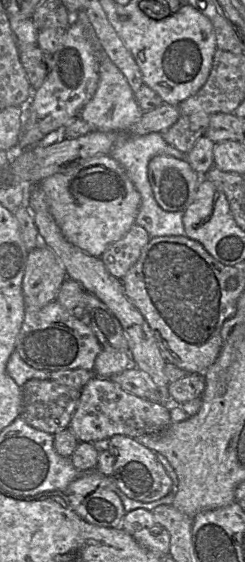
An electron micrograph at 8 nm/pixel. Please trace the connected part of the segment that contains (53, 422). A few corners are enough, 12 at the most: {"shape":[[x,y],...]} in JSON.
{"shape":[[51,379],[22,386],[21,417],[67,428],[81,390]]}

